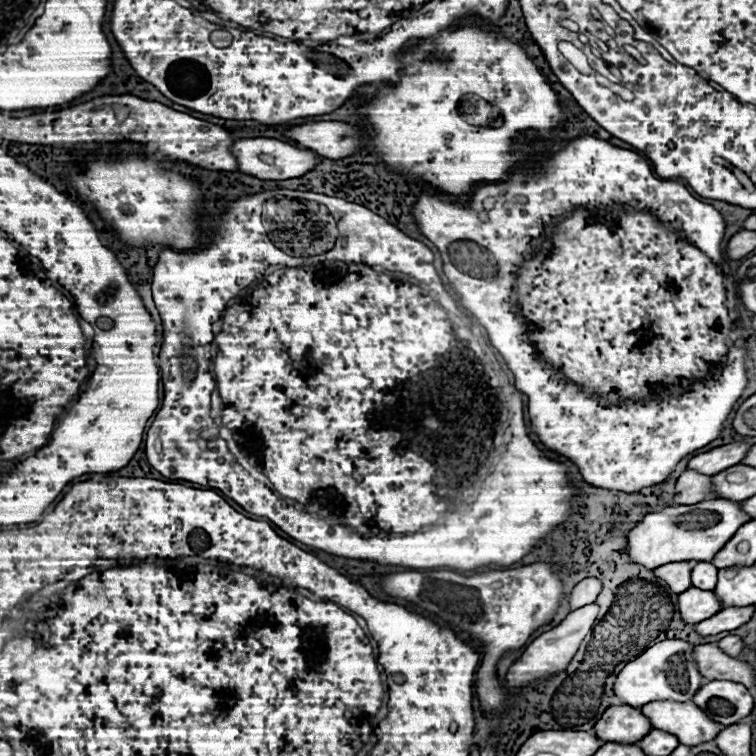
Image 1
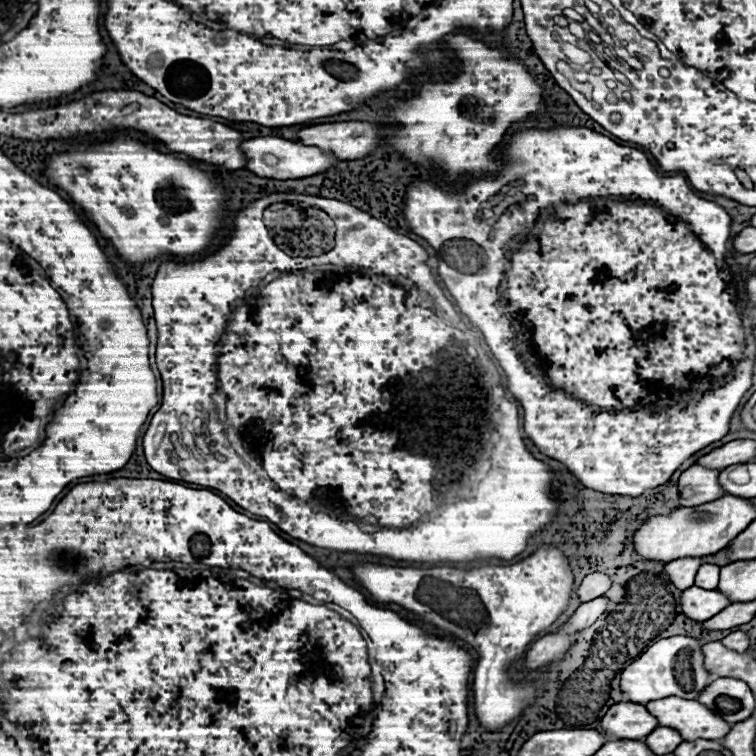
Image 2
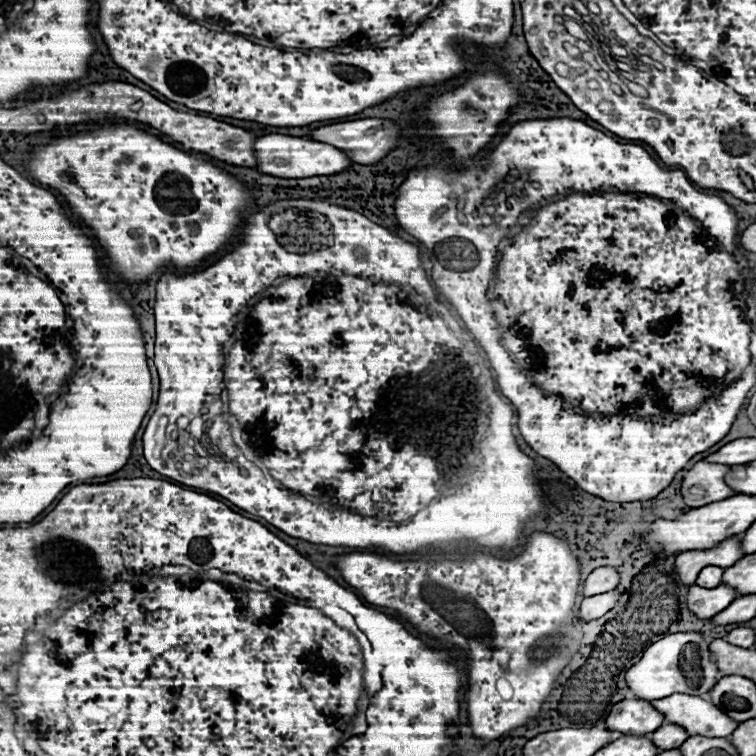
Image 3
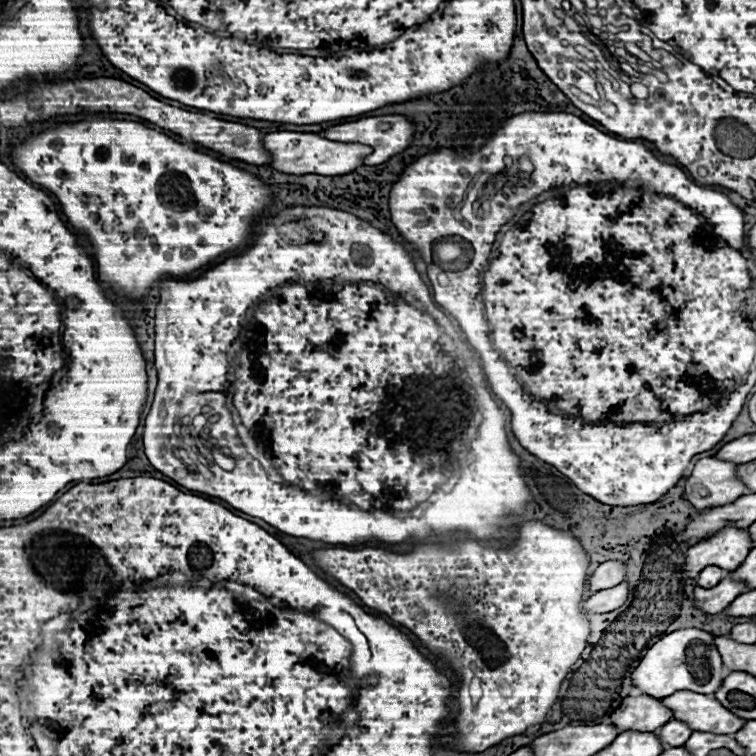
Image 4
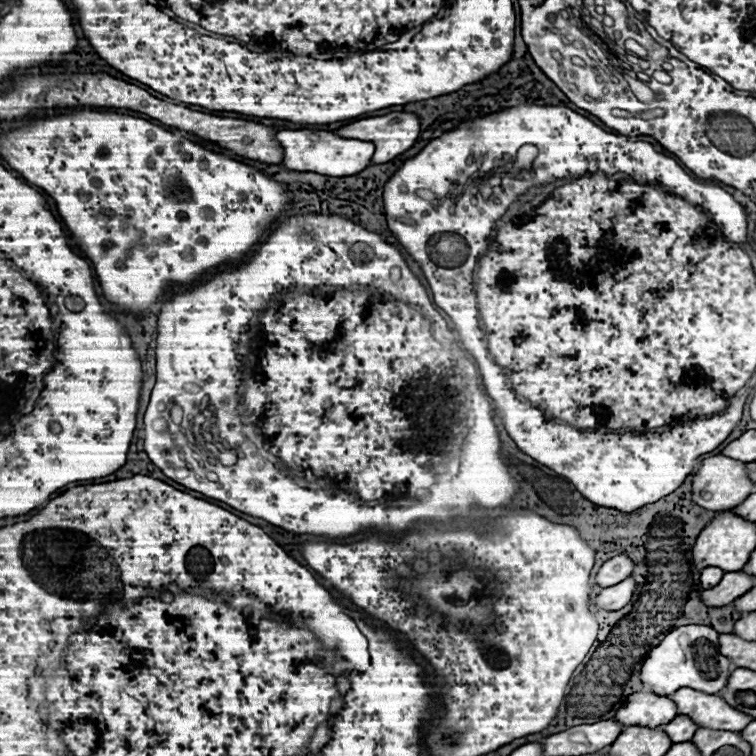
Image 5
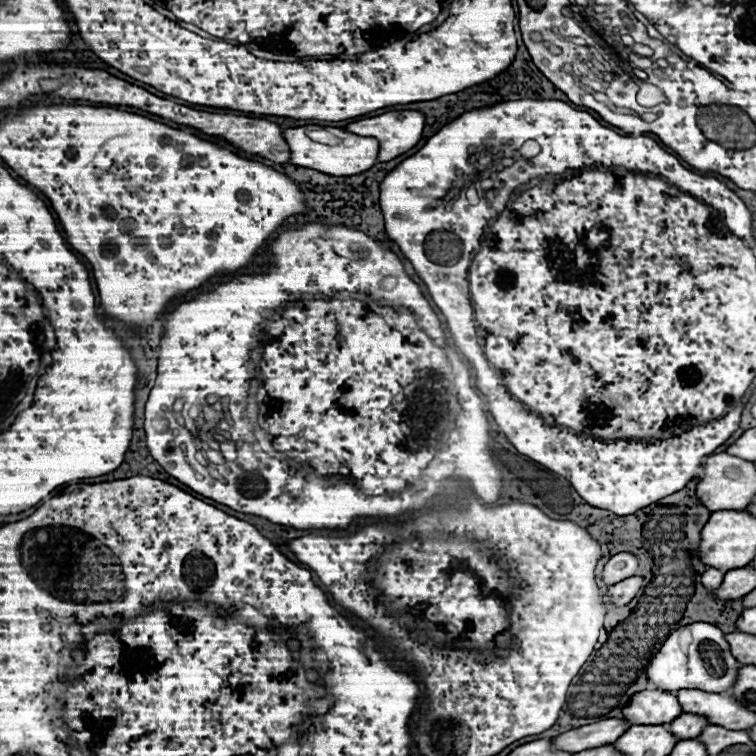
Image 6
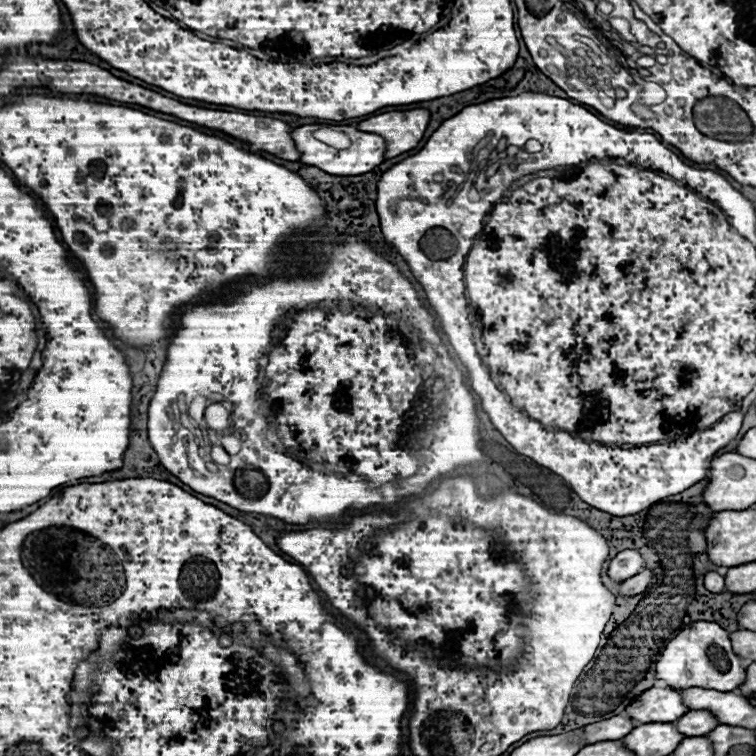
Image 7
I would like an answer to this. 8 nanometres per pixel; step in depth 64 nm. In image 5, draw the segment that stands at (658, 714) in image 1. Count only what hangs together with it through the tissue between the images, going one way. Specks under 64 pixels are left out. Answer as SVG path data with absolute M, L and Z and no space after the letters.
M680 688L670 694L670 700L676 704L678 716L688 716L698 728L740 732L746 728L746 724L752 722L752 718L748 718L746 714L738 714L738 710L726 706L726 702L722 702L722 698L716 694Z

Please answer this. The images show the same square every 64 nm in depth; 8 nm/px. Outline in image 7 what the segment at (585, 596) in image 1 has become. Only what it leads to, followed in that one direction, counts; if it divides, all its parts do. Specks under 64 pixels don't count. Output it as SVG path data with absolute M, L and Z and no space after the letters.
M622 550L620 554L616 554L610 560L608 576L614 582L622 582L622 580L632 578L634 574L638 574L642 566L644 566L644 560L642 560L640 552L636 552L636 550Z

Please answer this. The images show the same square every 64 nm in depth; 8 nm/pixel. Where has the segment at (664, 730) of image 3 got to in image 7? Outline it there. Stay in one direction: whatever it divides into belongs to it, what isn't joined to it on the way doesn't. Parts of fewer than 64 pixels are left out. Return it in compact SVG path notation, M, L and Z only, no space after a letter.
M690 710L676 722L676 730L682 732L684 736L704 736L708 734L716 724L720 724L714 714L706 710Z

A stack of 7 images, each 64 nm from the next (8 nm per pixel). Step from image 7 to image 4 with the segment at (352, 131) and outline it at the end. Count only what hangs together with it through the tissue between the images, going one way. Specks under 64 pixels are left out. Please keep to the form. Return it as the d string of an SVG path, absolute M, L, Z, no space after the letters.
M272 132L264 136L264 148L270 154L268 166L276 172L284 174L322 174L322 176L338 176L338 174L350 174L350 170L356 170L362 166L362 158L370 154L370 146L362 144L340 144L330 142L322 138L320 134L302 134L302 132Z

